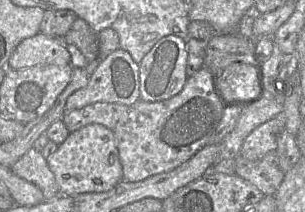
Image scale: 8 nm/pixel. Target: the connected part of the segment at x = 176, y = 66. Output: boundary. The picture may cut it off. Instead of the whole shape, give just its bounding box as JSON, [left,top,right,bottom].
[139,35,188,102]

